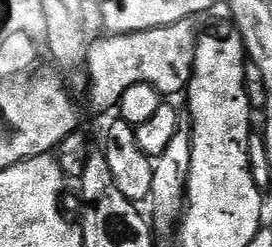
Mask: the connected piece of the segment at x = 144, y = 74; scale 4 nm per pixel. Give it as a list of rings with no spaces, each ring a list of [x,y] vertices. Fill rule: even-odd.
[[[182,19],[173,25],[165,25],[157,29],[134,31],[124,35],[104,34],[90,44],[87,49],[85,70],[89,80],[89,96],[91,103],[99,111],[118,108],[125,89],[132,85],[153,85],[160,96],[182,96],[191,80],[191,66],[195,56],[195,31],[191,19]]]

